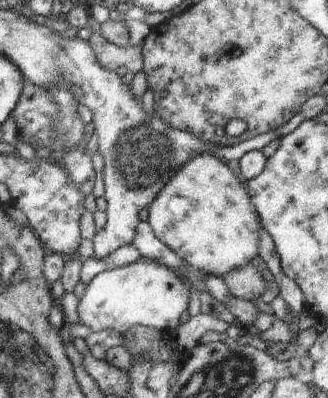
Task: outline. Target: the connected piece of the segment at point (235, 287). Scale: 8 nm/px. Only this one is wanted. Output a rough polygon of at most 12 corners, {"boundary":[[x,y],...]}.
{"boundary":[[253,263],[222,279],[234,298],[253,304],[268,285]]}

